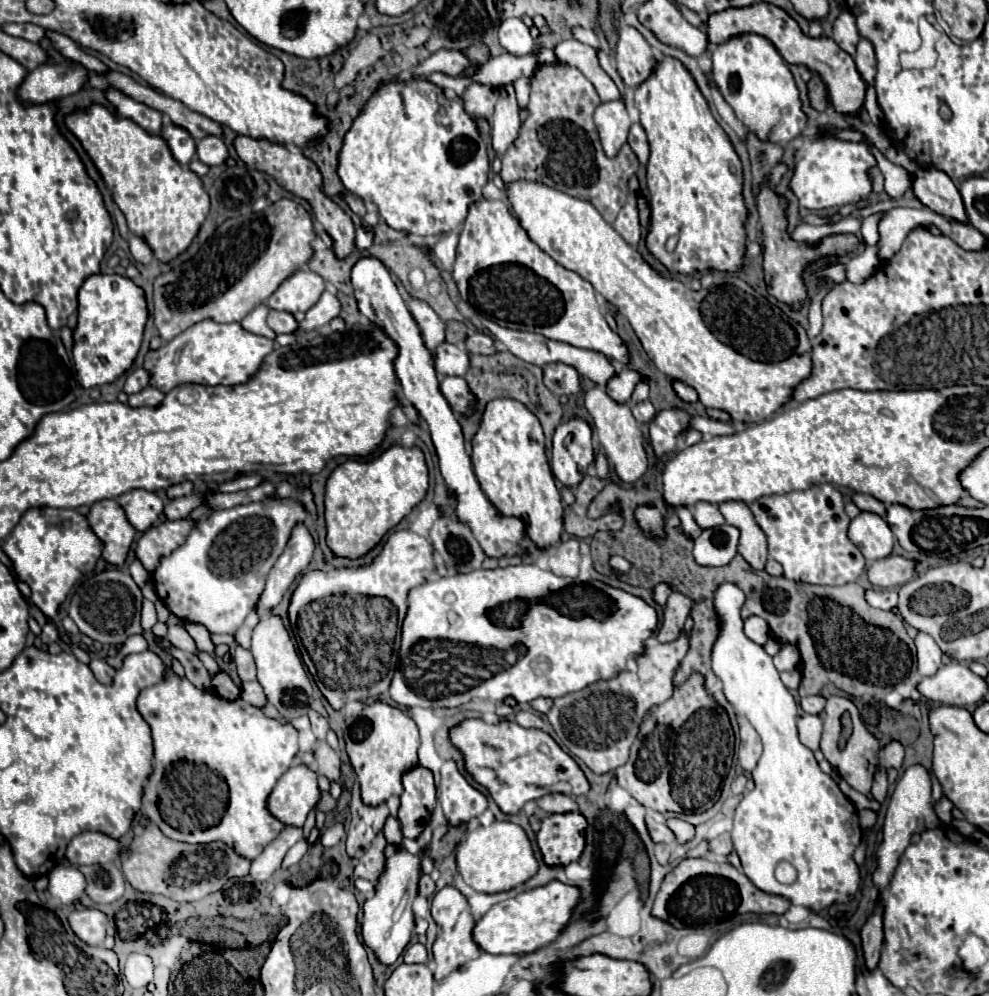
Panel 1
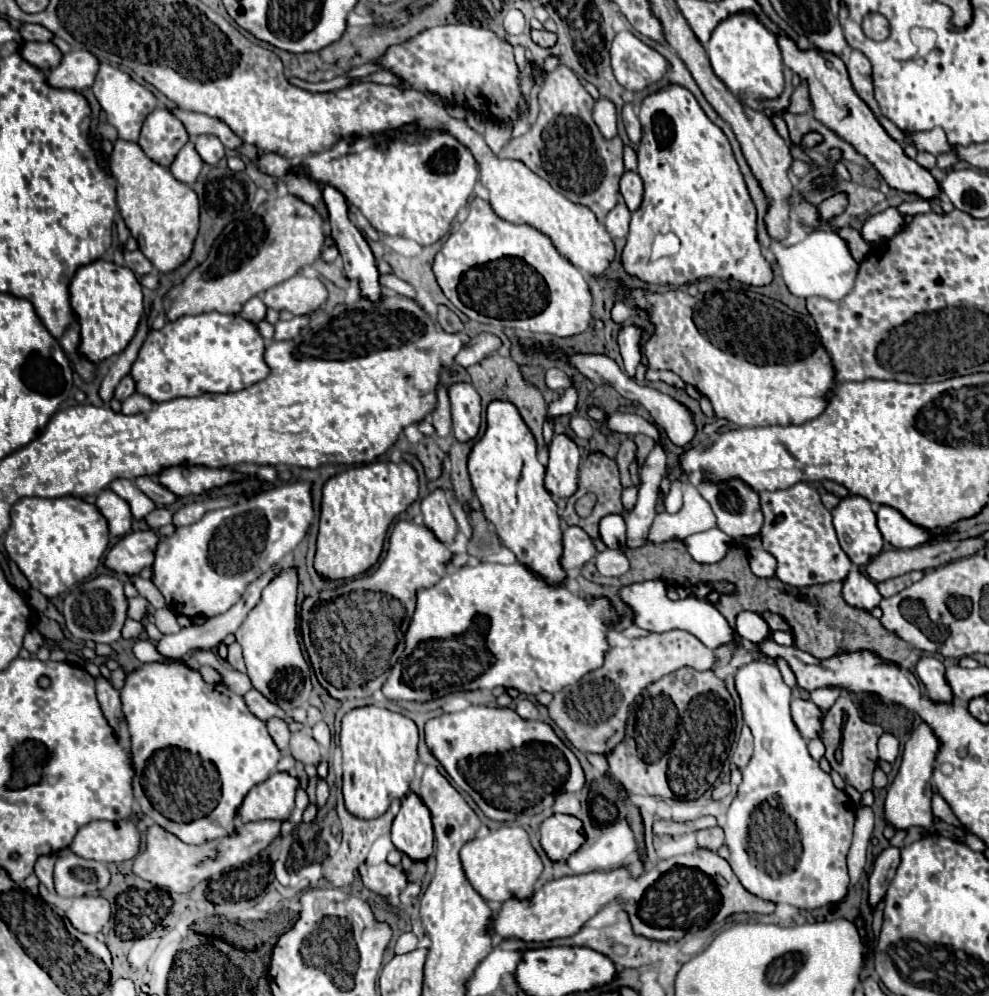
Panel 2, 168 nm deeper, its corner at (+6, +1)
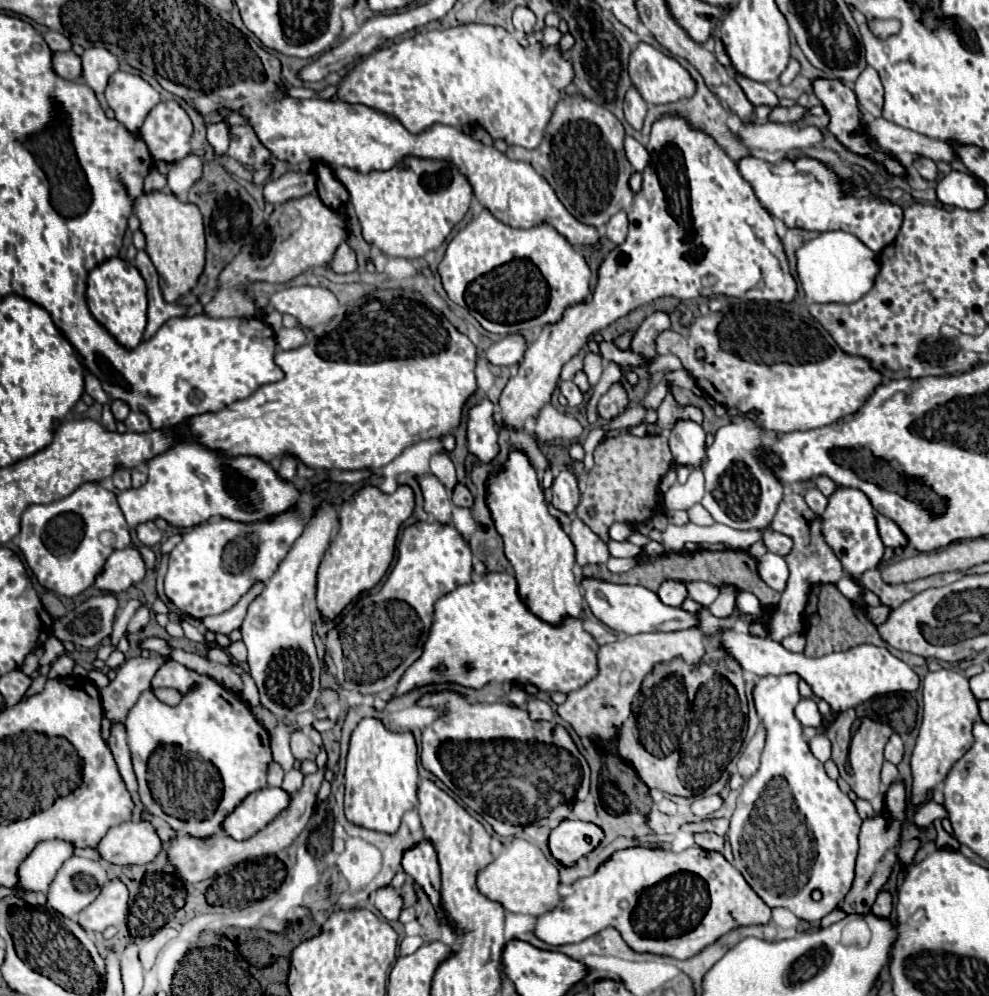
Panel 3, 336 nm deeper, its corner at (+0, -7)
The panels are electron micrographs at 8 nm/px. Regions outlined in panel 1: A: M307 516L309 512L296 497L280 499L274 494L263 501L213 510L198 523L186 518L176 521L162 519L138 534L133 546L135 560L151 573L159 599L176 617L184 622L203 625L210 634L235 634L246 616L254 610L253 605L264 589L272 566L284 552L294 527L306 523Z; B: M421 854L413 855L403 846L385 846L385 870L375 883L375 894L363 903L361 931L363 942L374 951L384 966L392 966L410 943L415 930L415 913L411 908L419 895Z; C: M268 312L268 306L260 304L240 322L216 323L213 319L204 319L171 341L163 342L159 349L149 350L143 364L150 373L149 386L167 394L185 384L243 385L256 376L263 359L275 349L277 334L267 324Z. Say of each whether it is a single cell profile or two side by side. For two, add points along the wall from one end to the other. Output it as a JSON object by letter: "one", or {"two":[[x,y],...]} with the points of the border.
{"A":{"two":[[195,523],[188,531],[183,542],[168,554],[151,574]]},"B":"one","C":{"two":[[238,322],[245,329],[273,340]]}}

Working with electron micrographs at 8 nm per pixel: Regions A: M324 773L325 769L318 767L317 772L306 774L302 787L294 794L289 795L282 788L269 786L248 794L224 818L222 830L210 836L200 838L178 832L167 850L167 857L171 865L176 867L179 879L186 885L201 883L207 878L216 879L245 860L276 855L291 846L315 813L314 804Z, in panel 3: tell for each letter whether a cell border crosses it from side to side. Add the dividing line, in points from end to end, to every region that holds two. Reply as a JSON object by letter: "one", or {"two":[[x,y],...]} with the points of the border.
{"A":{"two":[[290,795],[287,806],[266,825],[246,839],[233,839],[221,830]]}}

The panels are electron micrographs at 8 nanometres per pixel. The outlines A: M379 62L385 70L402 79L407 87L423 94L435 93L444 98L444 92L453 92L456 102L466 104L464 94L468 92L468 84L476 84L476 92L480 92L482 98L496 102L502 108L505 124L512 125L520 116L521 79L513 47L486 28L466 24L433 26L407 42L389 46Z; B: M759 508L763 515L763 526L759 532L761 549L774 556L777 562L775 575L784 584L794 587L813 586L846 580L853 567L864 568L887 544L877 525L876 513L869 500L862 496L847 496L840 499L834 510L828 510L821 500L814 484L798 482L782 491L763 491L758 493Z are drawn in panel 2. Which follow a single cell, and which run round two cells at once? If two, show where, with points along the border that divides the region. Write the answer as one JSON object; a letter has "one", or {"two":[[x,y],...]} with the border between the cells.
{"A":"one","B":{"two":[[831,510],[832,525],[839,545],[855,566]]}}

